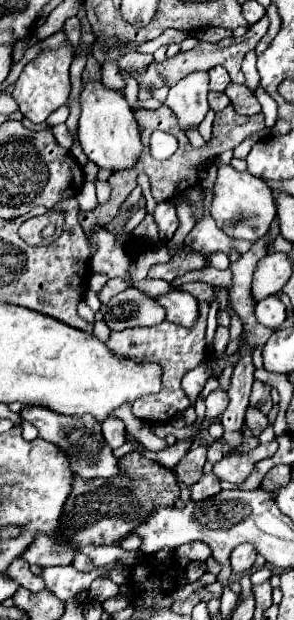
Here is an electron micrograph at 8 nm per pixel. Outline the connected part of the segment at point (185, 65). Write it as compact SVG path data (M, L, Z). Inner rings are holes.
M263 16L257 24L249 26L249 32L247 32L243 38L230 37L215 44L199 41L199 43L193 49L189 50L189 52L179 52L177 56L165 60L163 64L155 64L155 62L153 62L153 64L147 68L145 74L135 76L135 78L137 78L137 82L139 82L141 88L145 88L145 86L159 88L159 86L163 86L163 82L167 82L169 86L175 86L181 78L185 78L185 76L191 74L191 72L197 72L197 70L207 72L207 70L211 70L213 66L223 66L223 68L229 72L229 76L231 76L233 82L243 84L243 82L245 82L245 76L243 76L243 72L241 72L241 60L243 60L243 56L245 56L247 52L255 50L257 42L259 42L259 40L265 36L265 32L267 32L267 26L269 26L269 20L267 20L267 16Z

